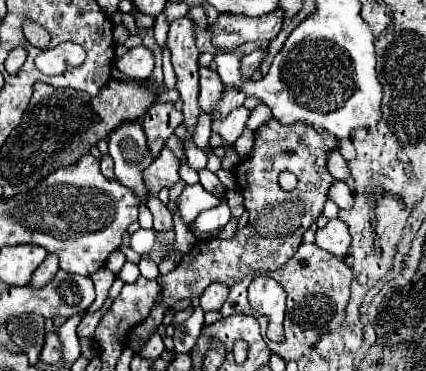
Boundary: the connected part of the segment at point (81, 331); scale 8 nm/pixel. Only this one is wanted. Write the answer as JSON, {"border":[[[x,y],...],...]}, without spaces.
{"border":[[[106,300],[104,302],[104,306],[98,310],[98,312],[94,312],[94,314],[86,314],[84,318],[82,318],[82,322],[78,324],[78,336],[80,338],[92,338],[94,336],[94,330],[96,330],[96,326],[98,326],[98,322],[102,320],[102,316],[104,316],[104,312],[110,308],[110,304],[112,304],[113,300]]]}

